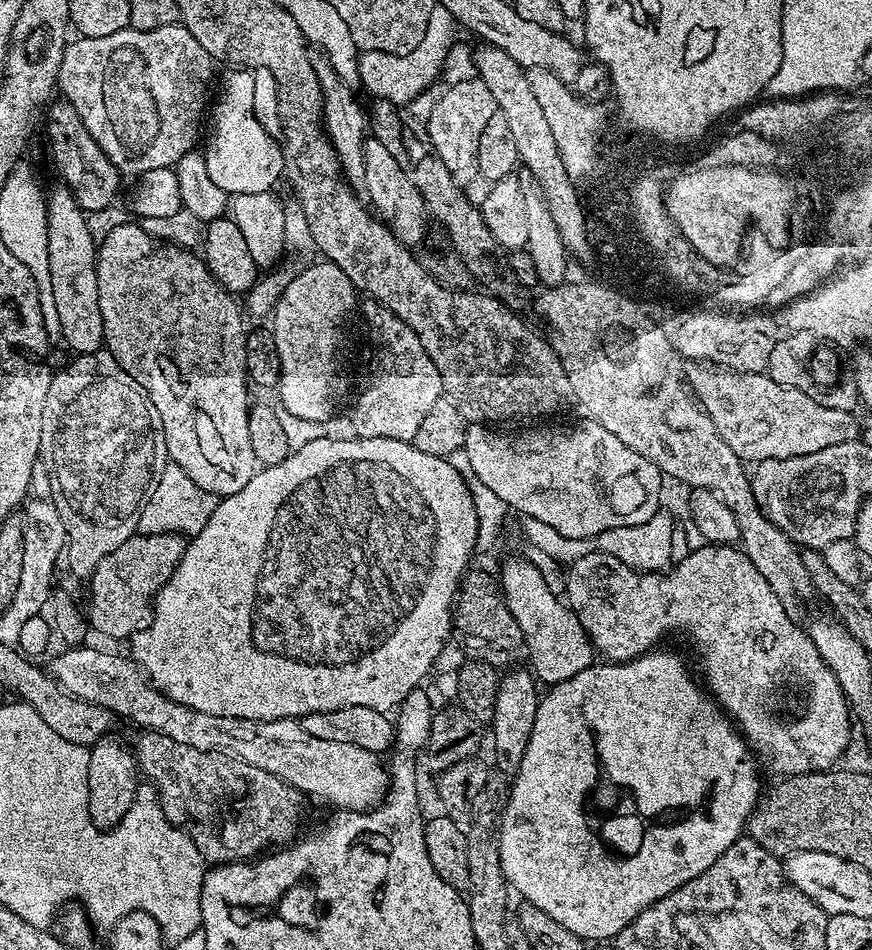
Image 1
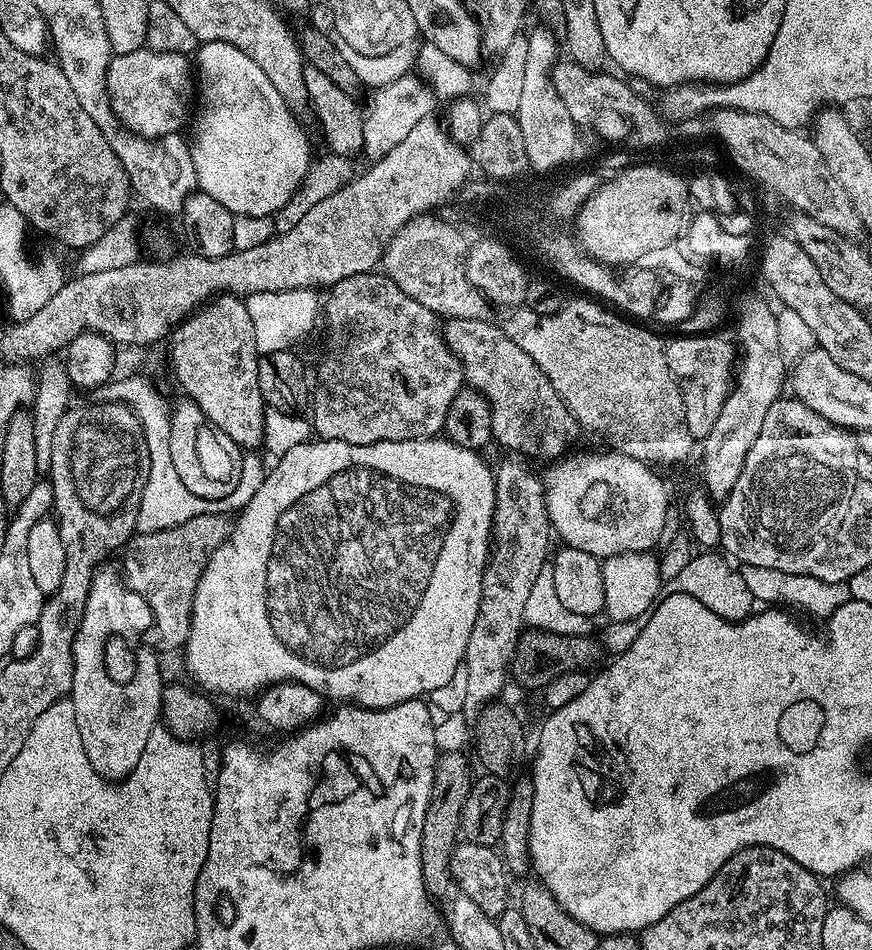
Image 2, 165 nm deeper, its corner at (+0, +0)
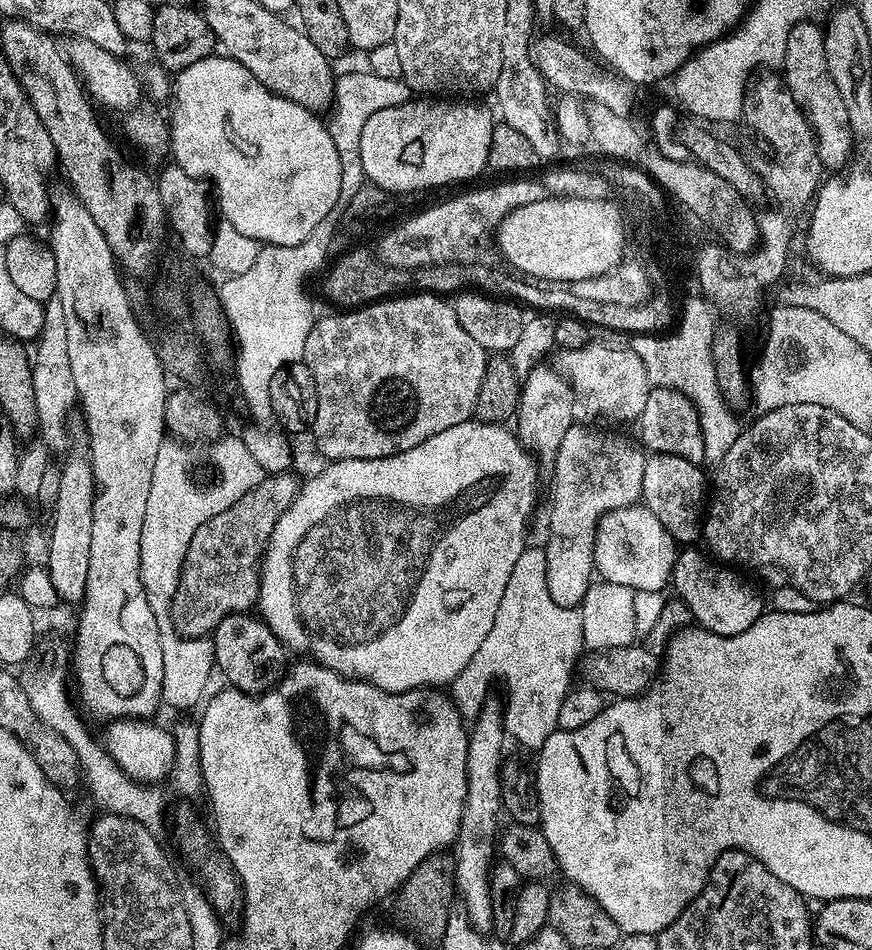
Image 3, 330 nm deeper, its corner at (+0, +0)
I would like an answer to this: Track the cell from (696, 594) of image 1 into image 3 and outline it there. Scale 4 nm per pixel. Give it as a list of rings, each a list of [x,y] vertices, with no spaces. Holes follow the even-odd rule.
[[[580,422],[573,423],[570,430],[566,430],[562,438],[562,446],[558,446],[556,460],[550,465],[552,472],[552,485],[548,488],[548,537],[542,541],[542,547],[546,554],[546,590],[550,592],[550,598],[558,602],[558,606],[563,608],[579,608],[586,590],[594,583],[594,569],[592,560],[592,547],[595,540],[596,524],[608,511],[619,508],[630,508],[641,499],[643,468],[646,459],[646,452],[635,439],[627,440],[624,436],[619,436],[616,432],[603,432],[600,428],[583,428]]]

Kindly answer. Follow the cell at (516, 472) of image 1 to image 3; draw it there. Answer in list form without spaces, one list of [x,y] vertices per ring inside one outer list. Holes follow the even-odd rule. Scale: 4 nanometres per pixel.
[[[642,504],[608,511],[596,524],[592,560],[601,581],[628,587],[634,592],[666,588],[677,555],[678,544],[674,538]]]

